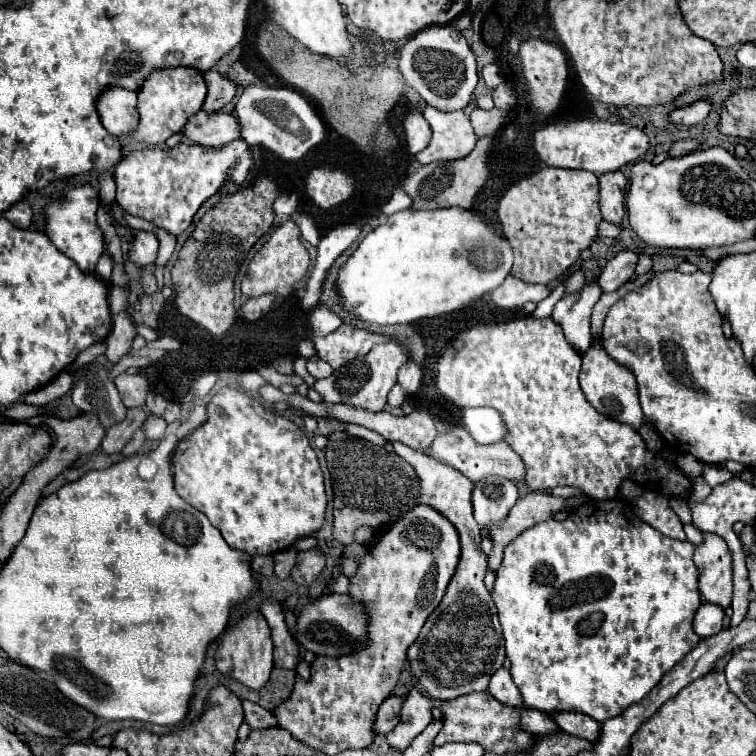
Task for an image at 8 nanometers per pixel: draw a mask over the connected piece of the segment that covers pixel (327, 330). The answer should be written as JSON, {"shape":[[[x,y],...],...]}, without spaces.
{"shape":[[[317,306],[311,312],[311,326],[313,326],[313,332],[319,336],[331,334],[333,330],[337,330],[341,326],[341,323],[339,316],[329,306]]]}

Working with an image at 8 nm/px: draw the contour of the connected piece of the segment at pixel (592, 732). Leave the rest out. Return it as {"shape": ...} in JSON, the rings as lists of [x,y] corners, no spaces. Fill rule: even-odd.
{"shape":[[[565,712],[565,714],[551,714],[551,718],[559,726],[559,730],[563,730],[571,736],[579,736],[589,742],[595,742],[599,736],[599,724],[593,722],[593,718],[589,718],[585,714]]]}

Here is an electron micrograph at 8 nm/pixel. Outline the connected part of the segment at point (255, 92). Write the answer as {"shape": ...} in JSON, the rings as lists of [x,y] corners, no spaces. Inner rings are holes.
{"shape":[[[247,86],[235,104],[235,118],[241,126],[241,138],[249,146],[261,146],[283,160],[299,160],[325,138],[325,124],[311,104],[293,88]]]}

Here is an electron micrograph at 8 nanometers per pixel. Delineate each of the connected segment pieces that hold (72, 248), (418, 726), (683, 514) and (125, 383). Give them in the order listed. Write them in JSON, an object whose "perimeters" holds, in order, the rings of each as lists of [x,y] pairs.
{"perimeters":[[[[89,184],[67,186],[59,202],[49,202],[45,206],[45,234],[63,254],[75,260],[75,264],[89,274],[95,272],[95,264],[103,254],[103,232],[97,226],[97,208],[99,196]]],[[[411,688],[411,692],[407,694],[405,706],[401,710],[401,722],[385,736],[387,742],[391,744],[391,748],[403,752],[409,748],[409,744],[413,742],[413,738],[417,734],[421,734],[427,724],[433,722],[433,702],[429,696],[421,694],[417,688]]],[[[671,498],[669,500],[670,506],[677,513],[683,524],[692,524],[691,511],[687,503],[678,498]]],[[[121,372],[115,378],[115,384],[127,408],[145,408],[145,396],[149,392],[149,382],[145,376],[131,376],[127,372]]]]}

